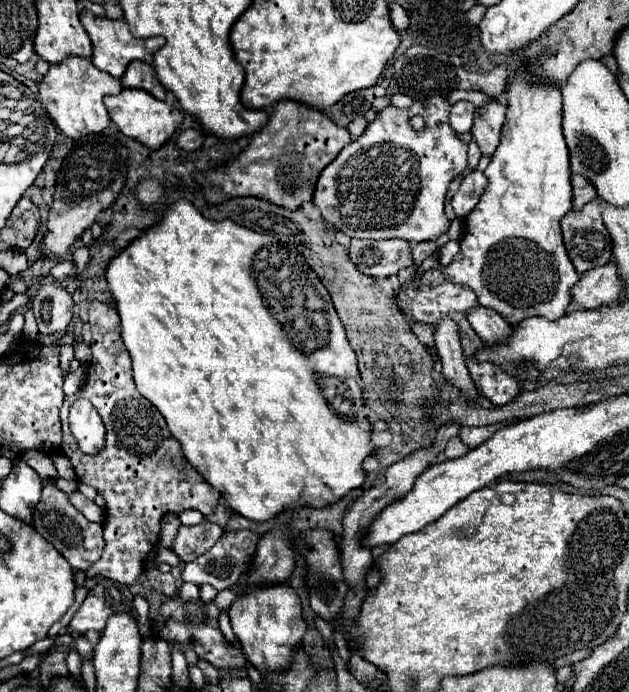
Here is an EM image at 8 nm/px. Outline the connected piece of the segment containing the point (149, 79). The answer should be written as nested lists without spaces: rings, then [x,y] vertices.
[[[134,61],[128,65],[124,77],[120,79],[122,85],[126,89],[142,89],[146,93],[152,93],[156,99],[164,99],[166,97],[166,89],[162,87],[162,83],[158,81],[156,77],[156,71],[152,65],[148,63],[140,63],[140,61]]]

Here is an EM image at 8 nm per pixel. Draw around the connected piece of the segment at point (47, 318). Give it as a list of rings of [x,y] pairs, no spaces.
[[[48,277],[32,299],[32,309],[36,315],[38,331],[44,335],[54,335],[70,325],[74,299],[66,293],[64,287]]]

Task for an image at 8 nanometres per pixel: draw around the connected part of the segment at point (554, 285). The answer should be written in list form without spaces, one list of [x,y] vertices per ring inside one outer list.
[[[510,77],[508,113],[502,127],[502,139],[484,171],[488,177],[488,189],[480,197],[480,203],[464,217],[464,235],[460,239],[462,261],[452,261],[444,267],[446,277],[474,289],[480,305],[500,313],[512,327],[528,317],[546,317],[548,321],[560,319],[570,303],[570,287],[580,279],[572,261],[566,257],[562,231],[558,229],[558,221],[572,209],[568,147],[564,143],[560,115],[560,89],[526,85],[526,81],[518,81],[518,77]]]

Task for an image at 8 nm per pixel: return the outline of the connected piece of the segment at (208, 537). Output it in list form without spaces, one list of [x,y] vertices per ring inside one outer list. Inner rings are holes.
[[[202,521],[194,527],[180,527],[178,537],[174,541],[174,553],[182,561],[194,561],[198,555],[206,553],[224,533],[224,529],[218,523]]]

